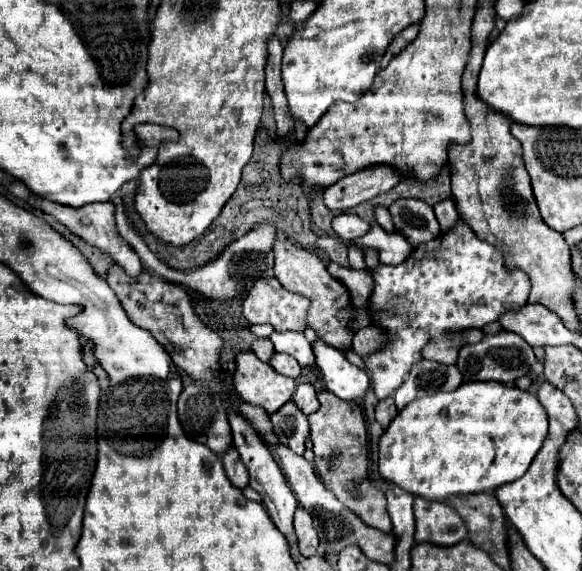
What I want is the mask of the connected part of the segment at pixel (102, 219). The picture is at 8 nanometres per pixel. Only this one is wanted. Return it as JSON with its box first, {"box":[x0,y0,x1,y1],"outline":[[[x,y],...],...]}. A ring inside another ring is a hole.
{"box":[28,190,142,278],"outline":[[[28,190],[28,200],[34,200],[36,206],[38,206],[42,212],[46,212],[46,214],[50,212],[50,216],[54,216],[56,220],[62,218],[62,208],[64,208],[64,220],[58,220],[58,222],[62,222],[62,224],[64,224],[70,232],[74,232],[76,236],[84,238],[88,244],[106,250],[106,252],[114,258],[114,262],[124,268],[124,272],[126,272],[128,276],[138,278],[138,274],[142,272],[140,256],[138,256],[136,250],[118,234],[118,230],[116,230],[116,218],[114,218],[116,208],[114,208],[112,202],[90,202],[90,204],[86,204],[86,206],[80,206],[80,208],[62,206],[62,204],[52,204],[52,202],[48,202],[48,206],[46,206],[46,202],[42,202],[40,198],[32,198],[32,192],[30,192],[30,190]]]}

